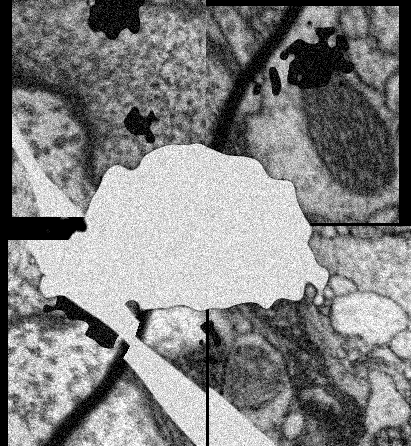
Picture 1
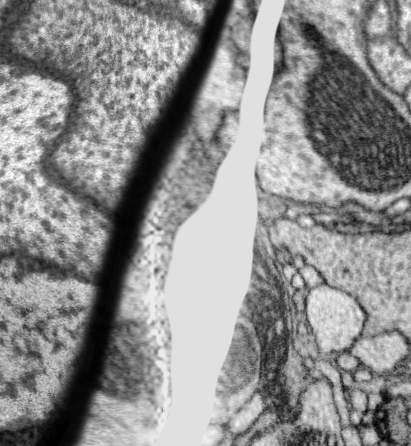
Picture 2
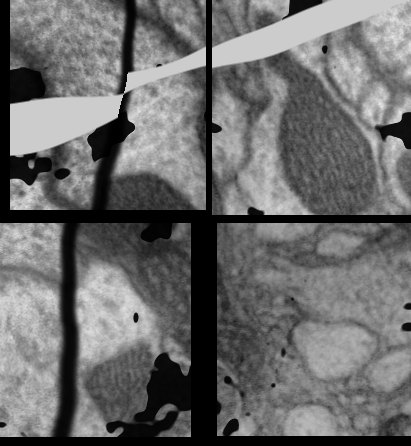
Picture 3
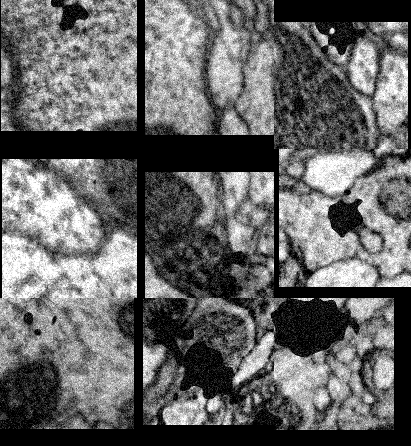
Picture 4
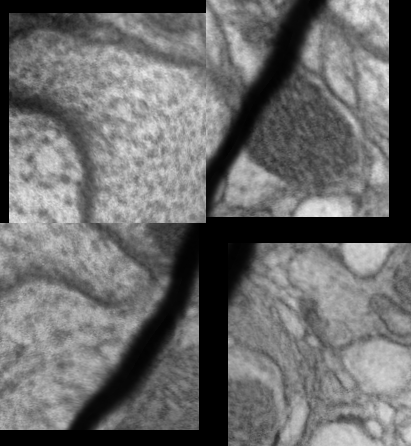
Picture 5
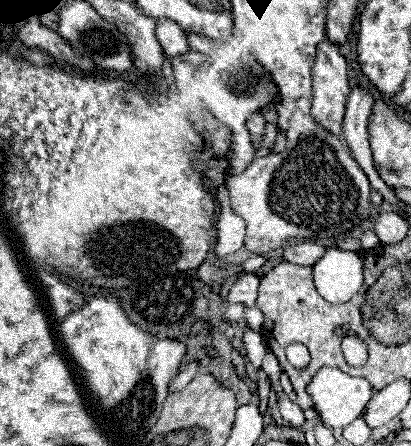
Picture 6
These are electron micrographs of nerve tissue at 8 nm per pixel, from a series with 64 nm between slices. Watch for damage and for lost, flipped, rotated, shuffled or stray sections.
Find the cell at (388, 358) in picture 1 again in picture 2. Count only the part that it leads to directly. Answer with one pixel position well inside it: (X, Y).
(344, 362)

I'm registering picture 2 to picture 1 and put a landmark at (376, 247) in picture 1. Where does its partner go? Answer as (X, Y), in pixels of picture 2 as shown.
(355, 243)

